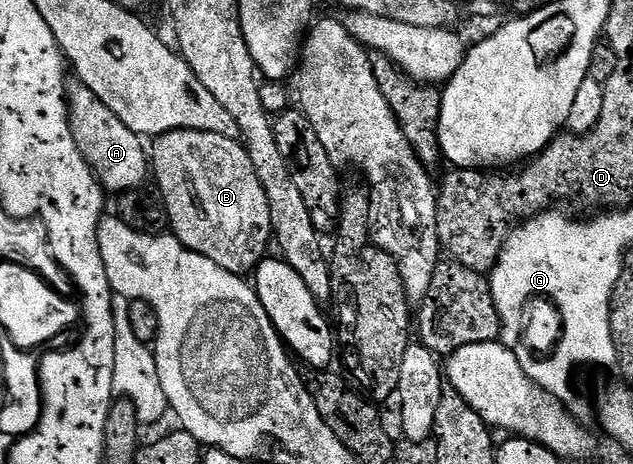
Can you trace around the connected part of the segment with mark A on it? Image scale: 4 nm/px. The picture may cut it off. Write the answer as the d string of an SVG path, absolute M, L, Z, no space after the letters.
M77 78L67 83L66 103L70 106L70 125L76 146L90 163L90 169L103 189L110 194L141 189L142 183L148 180L148 148L142 145L145 144L143 137L128 130L128 126L124 126L124 122L120 122L120 118L116 118L116 114L112 114L112 110L108 110L108 106L104 106L104 102Z

